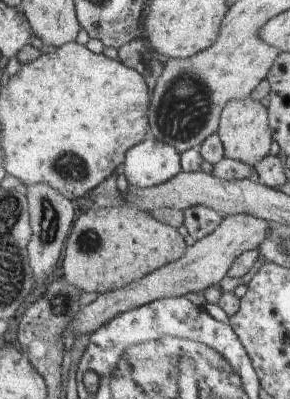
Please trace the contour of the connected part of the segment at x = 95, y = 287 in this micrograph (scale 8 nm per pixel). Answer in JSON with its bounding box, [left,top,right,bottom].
[63,206,188,295]

